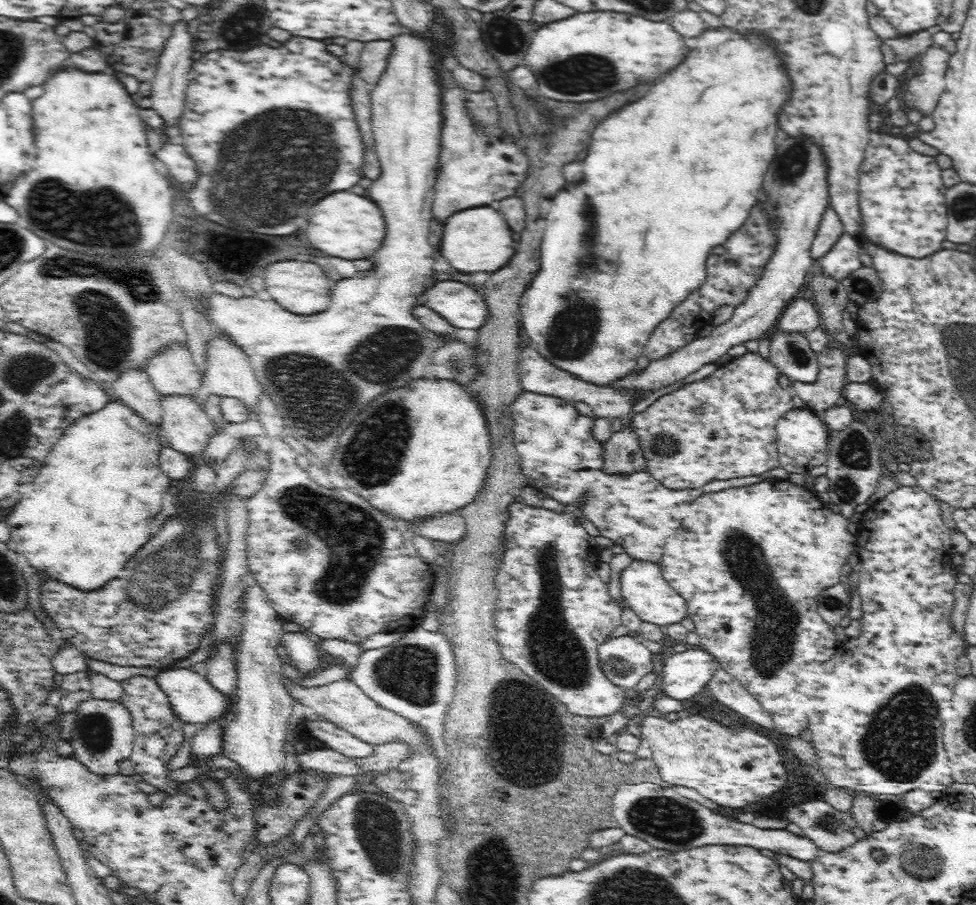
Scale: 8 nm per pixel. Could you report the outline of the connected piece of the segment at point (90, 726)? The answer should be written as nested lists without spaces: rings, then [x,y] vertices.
[[[88,698],[77,705],[76,724],[70,732],[70,741],[74,747],[74,759],[84,764],[96,774],[120,773],[119,763],[127,760],[136,742],[136,731],[132,727],[132,715],[120,700],[100,700]]]

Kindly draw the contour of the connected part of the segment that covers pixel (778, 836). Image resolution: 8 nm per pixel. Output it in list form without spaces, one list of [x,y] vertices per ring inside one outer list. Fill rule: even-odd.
[[[628,784],[611,792],[612,808],[609,810],[618,826],[626,835],[643,838],[654,849],[688,850],[706,845],[742,845],[758,850],[773,850],[803,861],[815,860],[820,854],[810,839],[790,833],[787,829],[760,829],[752,823],[742,823],[724,815],[714,813],[694,800],[676,793],[674,788],[663,788],[658,784]]]

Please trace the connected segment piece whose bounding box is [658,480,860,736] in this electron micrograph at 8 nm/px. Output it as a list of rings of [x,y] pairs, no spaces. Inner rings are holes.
[[[771,480],[761,481],[751,486],[742,488],[729,488],[720,492],[703,494],[694,501],[694,506],[690,506],[688,518],[684,518],[680,529],[664,545],[664,556],[659,565],[661,566],[663,577],[670,583],[670,586],[677,592],[687,604],[687,611],[695,624],[695,632],[700,636],[700,648],[704,648],[719,661],[721,668],[734,678],[737,678],[752,696],[764,707],[769,716],[774,720],[775,728],[780,734],[799,736],[800,733],[808,729],[809,721],[802,710],[802,698],[806,698],[800,690],[804,690],[804,682],[796,680],[796,672],[800,670],[798,666],[804,662],[827,663],[836,649],[841,645],[834,635],[833,627],[830,626],[817,611],[817,598],[820,593],[835,584],[845,582],[842,579],[842,570],[847,563],[847,558],[855,552],[855,535],[848,530],[849,524],[858,524],[860,513],[853,516],[844,516],[840,512],[834,512],[826,507],[826,504],[819,501],[816,494],[808,491],[800,485],[795,485],[789,481]]]

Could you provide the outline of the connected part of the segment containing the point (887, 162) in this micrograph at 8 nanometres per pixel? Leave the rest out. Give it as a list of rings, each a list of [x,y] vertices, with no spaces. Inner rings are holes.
[[[873,132],[859,168],[858,202],[862,234],[872,246],[922,260],[942,250],[947,206],[942,169],[932,156],[915,152],[906,138]]]

